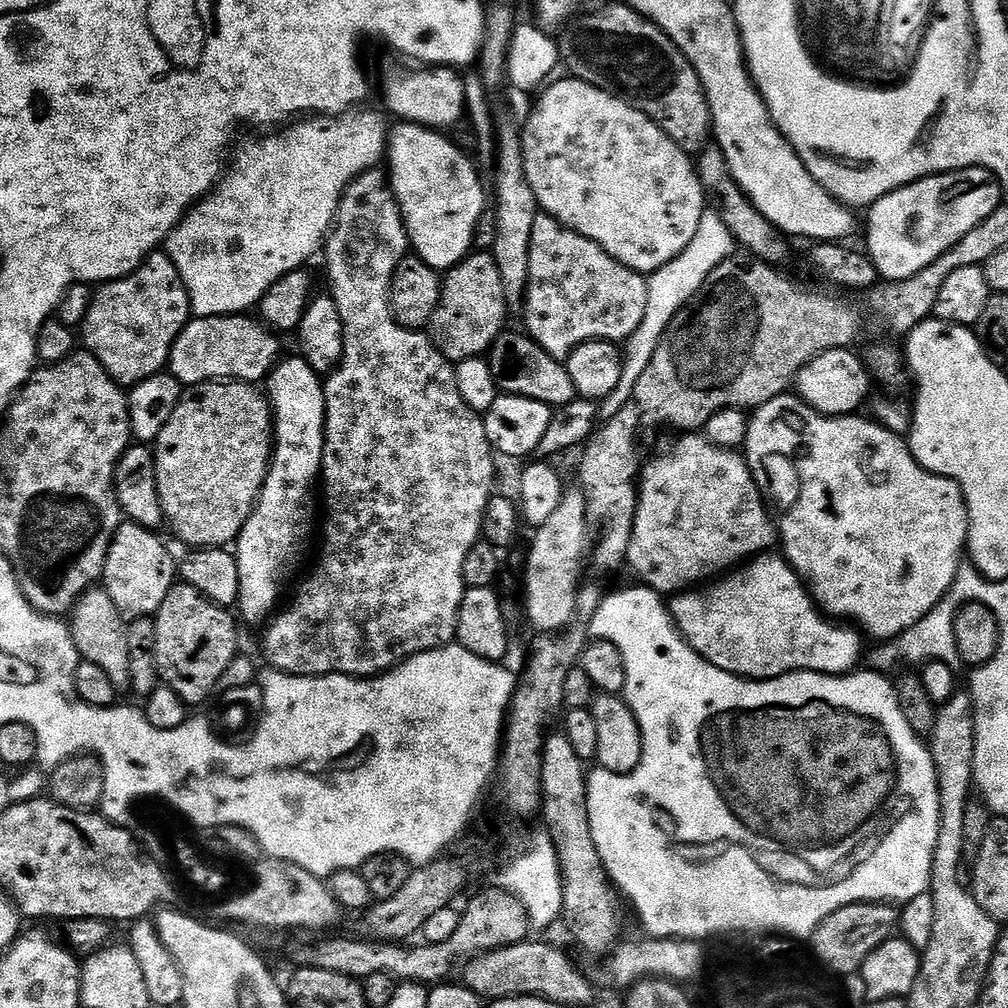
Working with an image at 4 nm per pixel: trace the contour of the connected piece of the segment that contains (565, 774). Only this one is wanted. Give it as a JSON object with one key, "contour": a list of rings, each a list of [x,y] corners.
{"contour":[[[563,732],[545,737],[542,750],[540,812],[544,816],[546,835],[552,841],[560,867],[562,910],[560,920],[572,940],[588,956],[600,956],[616,944],[620,922],[616,918],[617,893],[600,861],[588,822],[588,772],[585,761],[574,754],[574,746]]]}

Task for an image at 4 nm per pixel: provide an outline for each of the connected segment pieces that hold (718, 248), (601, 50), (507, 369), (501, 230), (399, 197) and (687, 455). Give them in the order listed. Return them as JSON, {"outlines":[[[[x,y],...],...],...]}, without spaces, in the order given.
{"outlines":[[[[706,218],[698,222],[698,234],[694,234],[690,246],[686,246],[686,250],[682,250],[678,258],[674,258],[669,264],[647,277],[646,318],[642,318],[642,326],[638,326],[638,330],[634,330],[634,334],[630,334],[627,340],[623,341],[618,386],[614,386],[612,393],[598,404],[598,416],[601,421],[607,422],[614,418],[614,414],[618,414],[618,410],[622,410],[626,402],[630,402],[630,394],[634,394],[638,378],[642,378],[646,366],[650,366],[650,358],[654,358],[654,350],[658,350],[658,342],[670,326],[670,322],[695,298],[713,270],[733,255],[737,248],[737,242],[730,234],[726,222]]],[[[627,2],[608,4],[605,8],[600,6],[581,15],[564,29],[558,45],[563,67],[575,79],[585,80],[588,84],[601,88],[603,92],[611,92],[612,95],[633,104],[640,112],[646,113],[683,152],[699,154],[709,147],[712,115],[694,66],[690,66],[686,54],[682,54],[682,50],[674,46],[672,39],[654,21],[647,20],[640,12],[635,12]]],[[[511,330],[501,332],[488,349],[486,359],[501,393],[534,398],[538,402],[546,402],[554,410],[577,399],[578,393],[567,367],[550,354],[546,354],[544,347],[534,343],[532,337],[527,334],[519,336]]],[[[500,128],[494,136],[494,163],[496,162],[496,237],[492,257],[498,262],[498,274],[502,274],[502,290],[506,294],[509,309],[516,310],[523,305],[524,291],[528,289],[530,268],[530,234],[534,234],[534,218],[538,205],[534,190],[526,178],[524,165],[524,142],[519,131]]],[[[396,122],[388,133],[386,149],[386,171],[392,183],[392,192],[404,219],[411,251],[425,260],[431,268],[447,270],[460,264],[473,251],[474,230],[486,210],[484,184],[472,165],[472,160],[452,140],[447,140],[443,131],[423,128],[421,124]]],[[[684,434],[676,439],[680,440],[673,442],[669,452],[643,465],[626,561],[627,567],[632,567],[641,582],[649,584],[656,594],[679,594],[701,582],[711,581],[741,562],[767,553],[771,549],[768,547],[778,540],[778,529],[764,495],[756,485],[747,459],[739,451],[714,446],[703,434]]]]}

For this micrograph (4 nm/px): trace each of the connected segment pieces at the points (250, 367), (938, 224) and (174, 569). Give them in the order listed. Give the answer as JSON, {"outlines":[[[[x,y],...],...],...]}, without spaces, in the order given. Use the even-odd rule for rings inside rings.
{"outlines":[[[[248,314],[235,316],[197,316],[178,334],[168,355],[167,371],[181,385],[242,380],[259,385],[281,359],[281,337],[259,319]]],[[[963,168],[915,180],[905,188],[886,194],[867,209],[866,251],[885,281],[905,280],[930,266],[974,226],[978,226],[1002,203],[1002,185],[985,168]]],[[[121,523],[120,529],[108,547],[102,587],[110,594],[110,602],[118,606],[118,614],[131,622],[143,616],[155,617],[157,610],[166,602],[166,594],[178,582],[178,560],[156,537],[157,533],[141,524]]]]}

